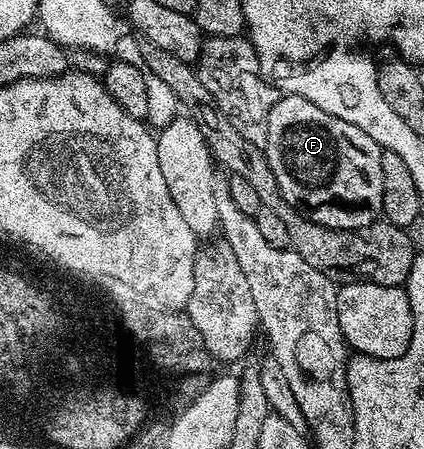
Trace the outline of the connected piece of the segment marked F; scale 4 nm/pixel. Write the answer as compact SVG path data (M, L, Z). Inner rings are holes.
M282 94L270 107L264 153L272 168L272 176L276 176L282 198L295 208L314 210L310 211L314 221L329 230L358 230L381 215L384 188L383 177L380 176L382 151L368 132L360 132L356 124L348 124L348 120L340 120L324 112L324 108L316 108L316 104L312 104L312 100L304 100L304 96Z

